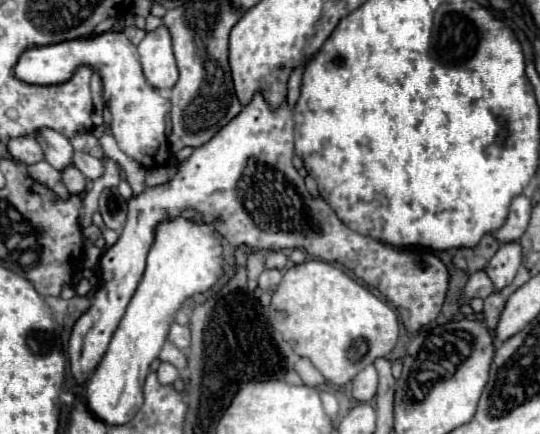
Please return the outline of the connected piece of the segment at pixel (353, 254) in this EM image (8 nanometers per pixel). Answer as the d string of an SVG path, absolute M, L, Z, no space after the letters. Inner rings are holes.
M256 92L252 102L242 108L242 114L234 118L234 122L228 122L206 146L200 146L192 152L192 156L182 162L174 176L170 176L168 182L152 188L144 188L142 194L132 196L128 200L128 220L126 226L120 232L120 240L110 246L102 256L98 264L98 274L102 278L102 284L98 286L92 306L86 314L78 318L74 324L72 336L70 336L70 368L76 382L86 382L86 376L92 368L102 360L112 334L116 332L142 276L146 270L146 258L154 244L154 234L158 224L170 222L180 218L186 210L194 210L206 224L212 224L214 230L218 230L232 248L246 246L252 250L286 250L286 248L304 248L310 256L324 260L324 262L338 262L344 268L352 270L360 280L364 280L368 286L380 290L380 294L394 304L398 310L402 324L408 332L418 332L422 326L430 324L438 318L446 290L448 290L448 270L436 258L430 250L398 250L388 244L382 244L374 238L362 236L348 226L340 222L340 218L334 214L334 210L322 200L312 198L304 186L304 178L296 172L292 166L294 156L294 108L284 100L278 108L272 108L270 102L262 92Z

